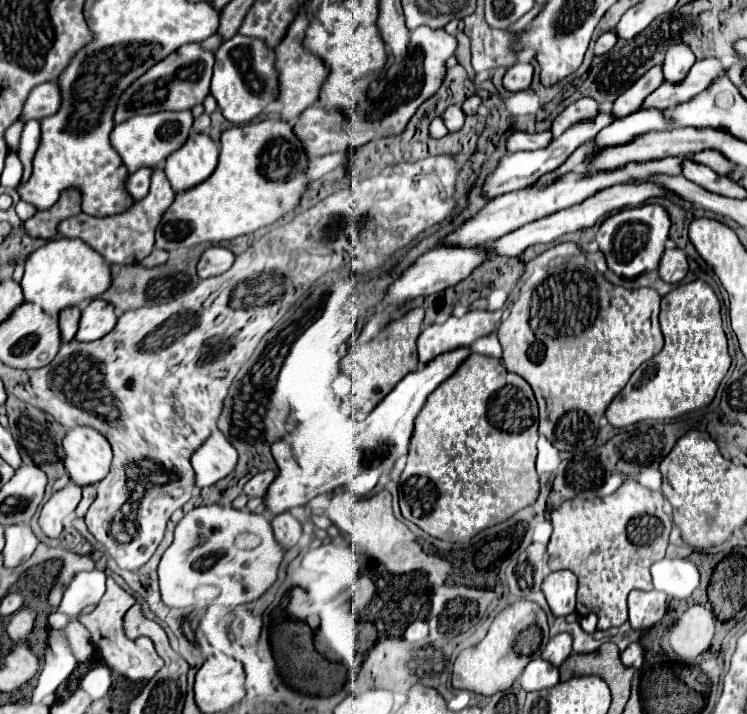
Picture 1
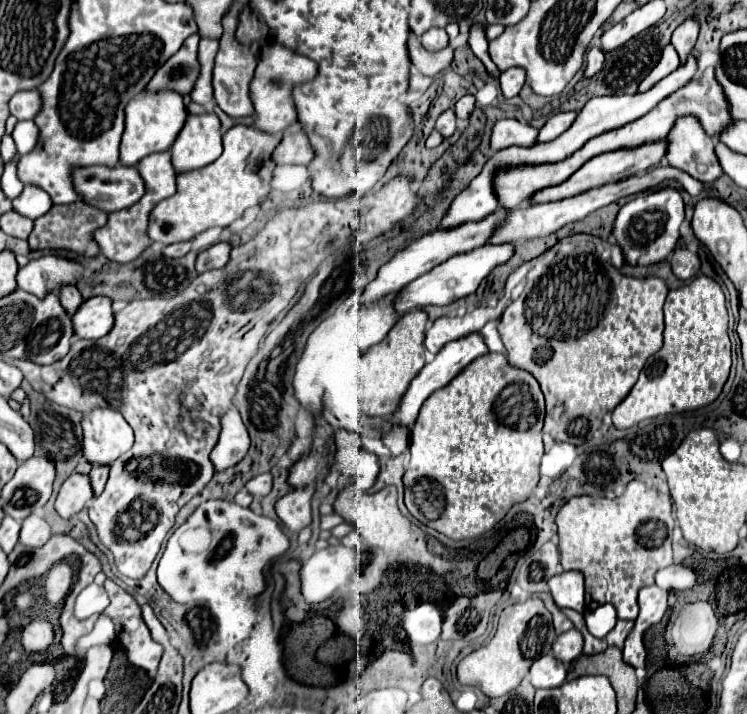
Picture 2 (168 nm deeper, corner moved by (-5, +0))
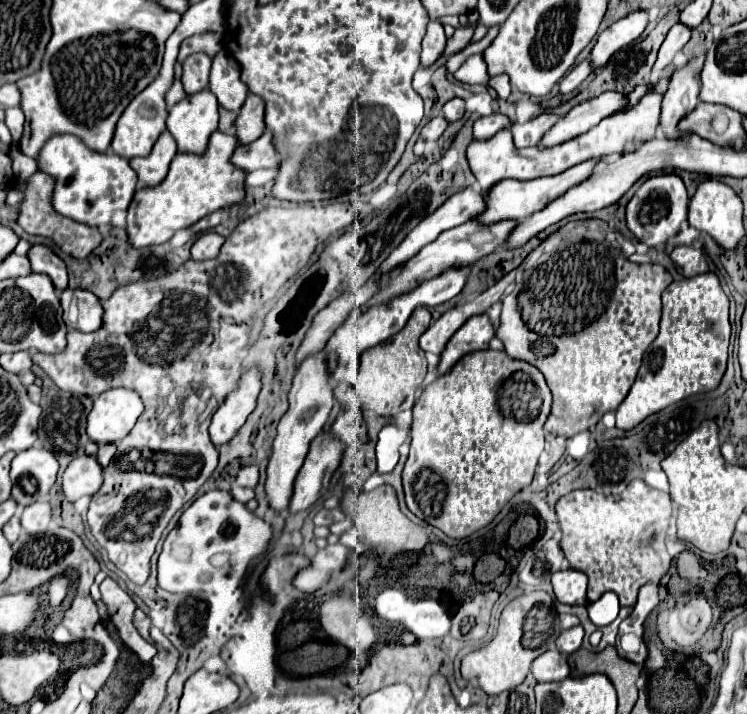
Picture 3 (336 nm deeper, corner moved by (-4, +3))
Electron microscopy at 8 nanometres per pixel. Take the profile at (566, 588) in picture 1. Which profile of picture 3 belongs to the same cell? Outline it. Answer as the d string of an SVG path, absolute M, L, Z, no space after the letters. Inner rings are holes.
M566 569L566 571L556 571L552 575L552 587L554 595L560 603L566 605L586 605L586 583L588 577L576 569Z

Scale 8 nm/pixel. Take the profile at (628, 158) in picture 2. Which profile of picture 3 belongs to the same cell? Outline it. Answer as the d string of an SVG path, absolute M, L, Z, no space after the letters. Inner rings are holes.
M588 159L572 169L566 169L560 175L540 177L540 179L532 179L532 181L500 181L500 185L496 185L496 189L492 189L492 193L488 193L488 197L486 197L488 209L478 217L478 221L496 223L500 219L526 219L532 213L544 209L556 197L560 197L560 193L566 193L572 185L580 185L582 181L586 181L594 173L596 167L598 167L598 159Z

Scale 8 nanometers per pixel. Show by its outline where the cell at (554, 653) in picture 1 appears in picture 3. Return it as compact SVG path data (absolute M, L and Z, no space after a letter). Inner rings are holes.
M578 625L578 627L572 627L572 629L566 629L558 635L556 639L556 649L562 653L562 655L570 655L574 651L580 649L582 645L582 637L584 637L584 629Z

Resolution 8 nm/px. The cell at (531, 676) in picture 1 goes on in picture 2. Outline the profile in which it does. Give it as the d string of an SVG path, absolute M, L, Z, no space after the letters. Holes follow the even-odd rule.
M551 654L541 656L539 660L535 660L531 670L529 670L529 678L531 678L531 684L535 688L561 686L565 682L565 676L567 676L567 666Z

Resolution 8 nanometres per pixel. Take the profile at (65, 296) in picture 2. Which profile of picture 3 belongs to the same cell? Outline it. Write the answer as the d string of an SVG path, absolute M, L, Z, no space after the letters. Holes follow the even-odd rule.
M34 245L28 251L28 259L32 263L32 271L48 275L58 291L64 291L68 287L66 265L64 265L64 261L54 251L50 251L44 245Z

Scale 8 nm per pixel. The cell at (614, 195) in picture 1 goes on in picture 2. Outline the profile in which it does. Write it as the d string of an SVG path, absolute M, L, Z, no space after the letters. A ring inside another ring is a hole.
M485 244L481 248L475 248L465 254L451 256L447 262L435 266L433 270L425 272L425 276L419 276L417 280L409 282L393 300L393 308L399 316L405 316L407 312L423 306L447 306L459 298L465 298L477 290L481 280L499 264L505 264L513 256L513 244L501 244L501 246L491 246Z

